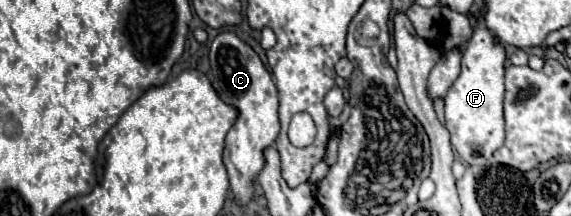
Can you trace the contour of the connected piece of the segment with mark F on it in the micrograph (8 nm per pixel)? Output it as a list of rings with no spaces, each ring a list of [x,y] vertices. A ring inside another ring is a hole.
[[[479,25],[465,45],[461,75],[445,95],[445,127],[451,133],[455,151],[471,167],[483,167],[495,149],[503,145],[505,123],[503,123],[503,73],[505,73],[505,47],[493,39],[493,33]]]

